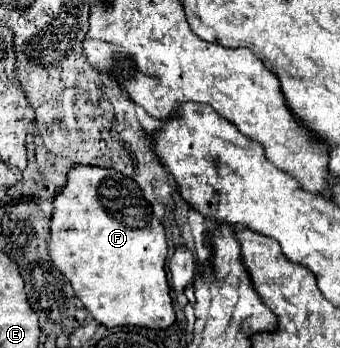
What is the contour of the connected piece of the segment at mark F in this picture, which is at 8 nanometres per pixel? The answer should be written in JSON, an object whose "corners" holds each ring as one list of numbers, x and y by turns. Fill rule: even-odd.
{"corners":[[84,166,70,168,66,186,54,198,54,214,50,226,50,260,56,270,72,284,76,296,82,300,86,312,102,326,144,326,154,330,168,328,176,316,166,278,166,236,162,224,154,218,152,206,142,196,134,180,114,168]]}

